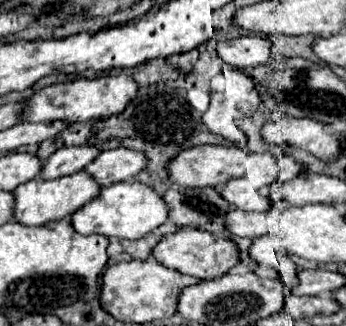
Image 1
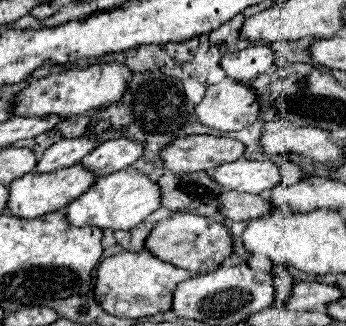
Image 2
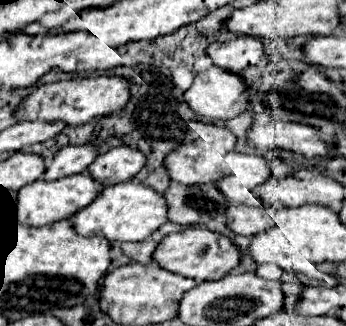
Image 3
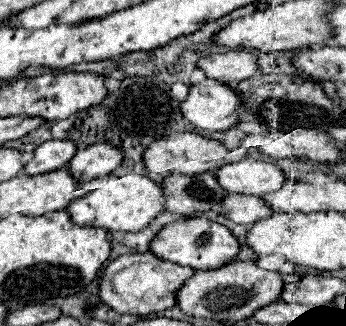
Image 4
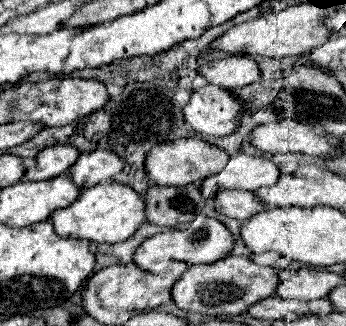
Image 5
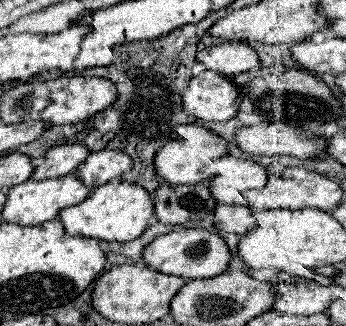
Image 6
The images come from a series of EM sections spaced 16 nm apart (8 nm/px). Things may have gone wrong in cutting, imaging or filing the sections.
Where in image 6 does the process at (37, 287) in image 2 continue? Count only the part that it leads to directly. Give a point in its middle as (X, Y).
(16, 270)

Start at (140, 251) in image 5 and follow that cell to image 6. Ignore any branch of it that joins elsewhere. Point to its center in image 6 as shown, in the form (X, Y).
(191, 254)

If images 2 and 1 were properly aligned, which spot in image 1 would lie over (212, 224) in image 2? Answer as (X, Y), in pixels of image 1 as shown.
(217, 240)

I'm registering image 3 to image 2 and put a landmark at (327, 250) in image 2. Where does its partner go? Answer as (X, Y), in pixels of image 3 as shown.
(321, 240)

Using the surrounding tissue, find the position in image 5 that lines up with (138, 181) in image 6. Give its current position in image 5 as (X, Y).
(127, 183)

